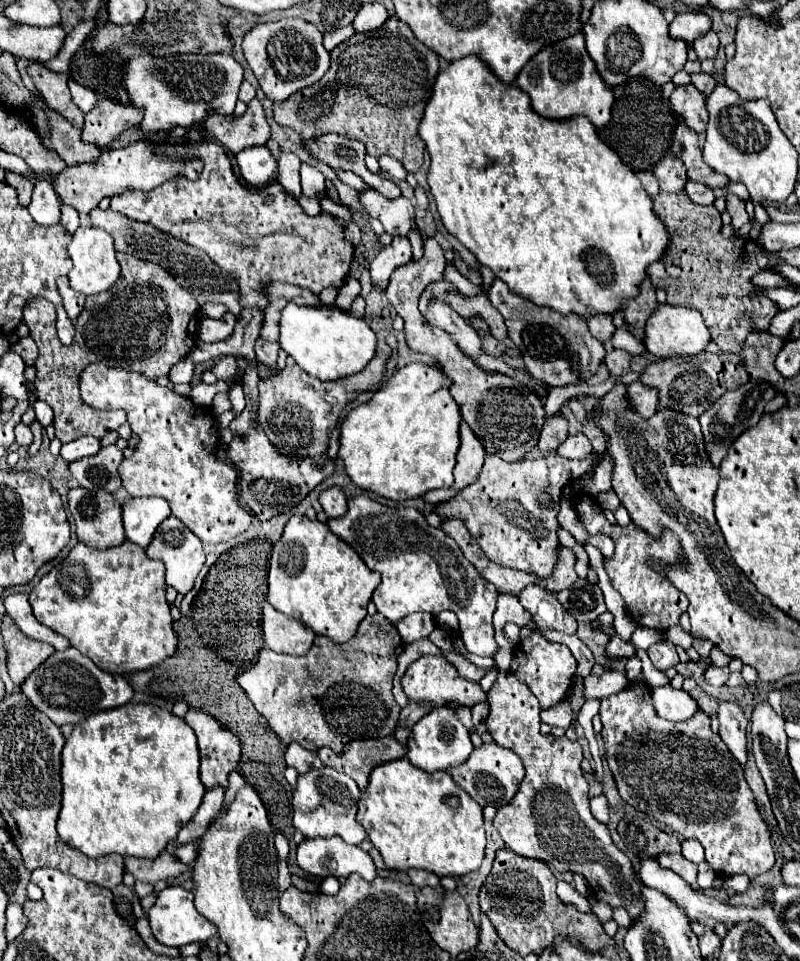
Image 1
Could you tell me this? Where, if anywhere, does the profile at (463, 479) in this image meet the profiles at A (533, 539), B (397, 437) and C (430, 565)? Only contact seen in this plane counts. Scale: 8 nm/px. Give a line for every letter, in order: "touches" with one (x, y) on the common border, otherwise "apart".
A: touches (477, 476)
B: touches (457, 452)
C: apart

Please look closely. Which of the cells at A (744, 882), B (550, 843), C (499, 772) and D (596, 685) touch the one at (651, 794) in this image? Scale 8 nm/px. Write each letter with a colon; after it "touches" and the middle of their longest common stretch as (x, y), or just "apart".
A: touches (739, 873)
B: apart
C: apart
D: touches (616, 693)

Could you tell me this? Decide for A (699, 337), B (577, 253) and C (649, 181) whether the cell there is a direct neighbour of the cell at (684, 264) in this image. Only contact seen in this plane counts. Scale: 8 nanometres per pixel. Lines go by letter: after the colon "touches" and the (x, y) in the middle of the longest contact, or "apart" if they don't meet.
A: touches (698, 312)
B: touches (667, 235)
C: touches (657, 183)

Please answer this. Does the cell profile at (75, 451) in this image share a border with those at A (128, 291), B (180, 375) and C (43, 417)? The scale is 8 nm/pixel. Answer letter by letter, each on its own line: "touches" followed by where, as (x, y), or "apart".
A: touches (83, 436)
B: apart
C: apart

